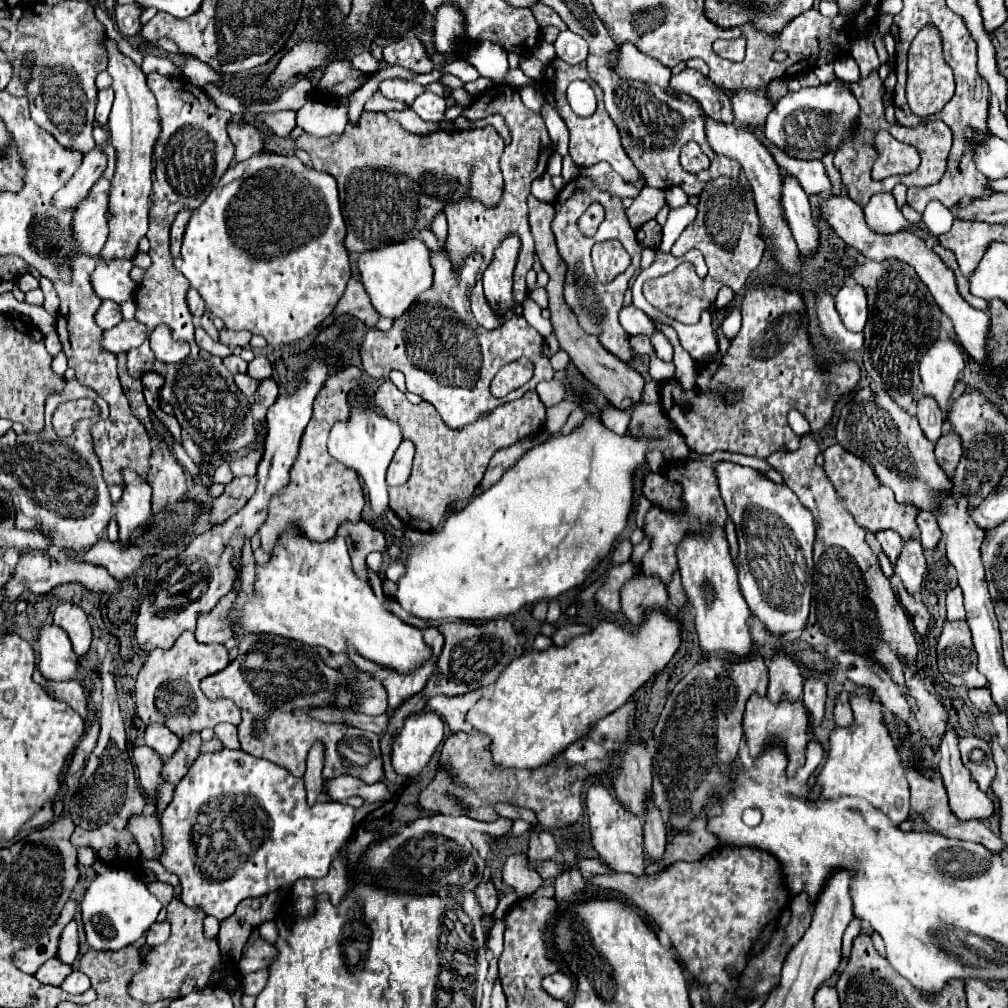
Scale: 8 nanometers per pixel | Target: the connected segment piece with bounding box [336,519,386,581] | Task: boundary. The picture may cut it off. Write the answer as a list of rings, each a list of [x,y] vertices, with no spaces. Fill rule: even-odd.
[[[360,519],[358,523],[344,521],[344,525],[340,525],[336,535],[344,537],[346,543],[348,543],[356,577],[368,581],[366,555],[372,553],[372,551],[386,551],[384,533],[380,529],[376,529],[376,527],[372,527],[370,523],[366,523],[364,519]]]

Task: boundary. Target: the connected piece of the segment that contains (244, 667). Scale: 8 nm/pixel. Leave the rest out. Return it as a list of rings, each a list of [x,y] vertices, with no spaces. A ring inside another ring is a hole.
[[[236,633],[236,647],[238,657],[222,671],[208,675],[202,679],[202,691],[208,699],[232,699],[240,711],[242,711],[242,723],[238,725],[238,739],[242,745],[242,751],[270,759],[282,767],[286,767],[294,777],[304,775],[304,763],[310,747],[314,743],[322,743],[326,747],[324,755],[324,777],[338,777],[338,775],[354,775],[360,777],[366,783],[376,783],[382,779],[382,753],[380,753],[380,737],[376,733],[368,733],[362,729],[356,729],[352,725],[344,723],[322,723],[306,715],[312,707],[334,707],[336,705],[336,693],[340,689],[352,689],[352,711],[364,713],[364,715],[382,715],[386,713],[386,691],[382,683],[374,677],[370,679],[358,679],[348,677],[340,669],[328,667],[324,659],[318,655],[316,649],[308,647],[296,647],[294,641],[288,641],[286,637],[276,635],[258,635],[258,633]]]

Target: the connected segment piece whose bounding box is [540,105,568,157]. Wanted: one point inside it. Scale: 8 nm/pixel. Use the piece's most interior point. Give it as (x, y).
(557, 128)

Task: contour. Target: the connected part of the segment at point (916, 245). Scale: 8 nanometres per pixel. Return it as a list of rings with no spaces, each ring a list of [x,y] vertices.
[[[830,195],[830,197],[822,197],[820,201],[820,215],[826,219],[826,223],[834,229],[834,233],[844,241],[848,243],[850,247],[854,247],[856,251],[860,251],[864,257],[868,259],[874,259],[874,261],[886,261],[886,259],[898,259],[898,261],[904,261],[908,265],[914,267],[914,271],[918,273],[918,277],[924,281],[924,285],[930,289],[934,301],[938,303],[938,307],[942,309],[942,313],[946,317],[952,319],[954,323],[954,331],[956,331],[956,337],[960,341],[960,345],[964,347],[964,351],[974,357],[982,369],[988,369],[986,361],[988,361],[988,349],[986,349],[986,337],[990,333],[990,315],[986,311],[976,311],[974,307],[970,307],[962,295],[958,293],[958,287],[956,287],[956,279],[954,279],[954,273],[944,265],[944,261],[928,247],[928,243],[918,237],[916,233],[912,231],[898,231],[894,235],[880,235],[880,233],[874,233],[868,225],[866,225],[866,219],[864,219],[864,211],[860,205],[856,205],[850,197],[846,195]]]

